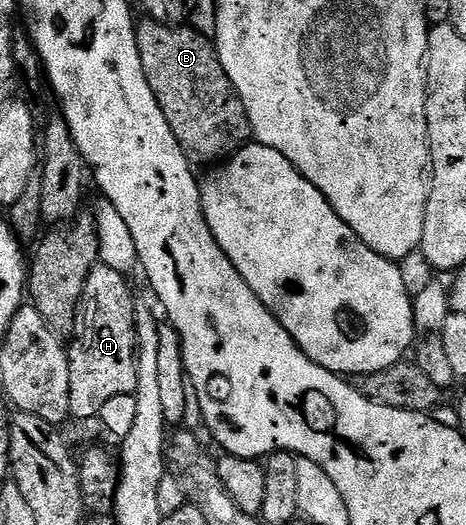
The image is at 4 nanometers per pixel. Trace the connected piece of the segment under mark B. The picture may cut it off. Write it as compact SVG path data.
M149 17L142 21L135 27L141 68L188 162L219 164L248 145L253 138L249 116L221 64L214 41L206 34L198 34L187 24L166 26Z

